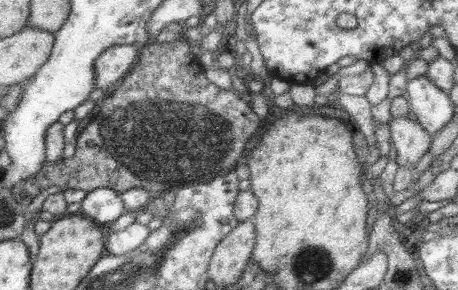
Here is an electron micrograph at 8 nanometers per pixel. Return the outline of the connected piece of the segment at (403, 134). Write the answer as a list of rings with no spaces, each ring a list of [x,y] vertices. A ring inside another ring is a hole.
[[[407,117],[391,119],[390,135],[397,150],[398,167],[417,167],[423,155],[430,150],[432,135],[417,121]]]

